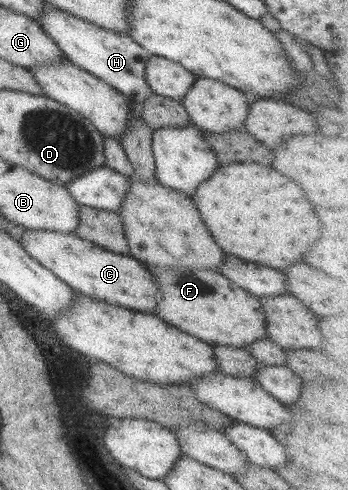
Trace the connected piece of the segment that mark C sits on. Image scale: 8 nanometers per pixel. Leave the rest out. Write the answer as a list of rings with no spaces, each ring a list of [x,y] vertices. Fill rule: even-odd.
[[[29,228],[23,230],[17,240],[29,257],[54,273],[75,293],[154,315],[155,298],[160,296],[156,291],[155,280],[145,264],[131,255],[107,251],[103,246],[82,240],[73,233]]]

